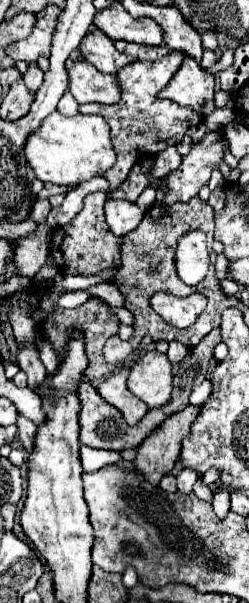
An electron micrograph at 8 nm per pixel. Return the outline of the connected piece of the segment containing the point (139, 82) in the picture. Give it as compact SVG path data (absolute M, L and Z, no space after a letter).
M171 51L169 55L157 61L129 63L117 73L121 99L115 105L81 105L79 107L81 113L101 115L111 127L111 143L117 153L117 161L107 173L103 173L103 177L109 181L109 193L115 191L125 181L131 165L135 165L143 157L143 153L157 155L169 145L177 145L189 127L197 127L201 123L201 115L195 113L193 109L185 109L173 101L159 101L155 97L177 73L183 57L185 55L181 51Z

